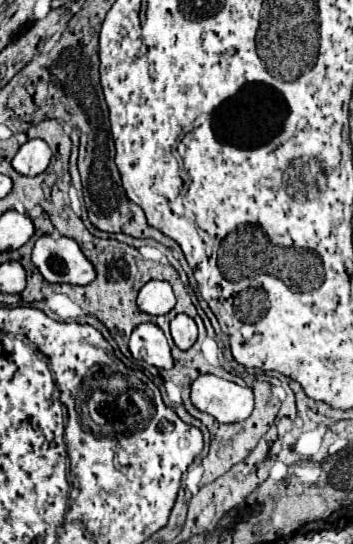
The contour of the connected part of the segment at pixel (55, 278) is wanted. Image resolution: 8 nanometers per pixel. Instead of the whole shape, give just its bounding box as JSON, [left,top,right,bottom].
[31,235,97,285]

